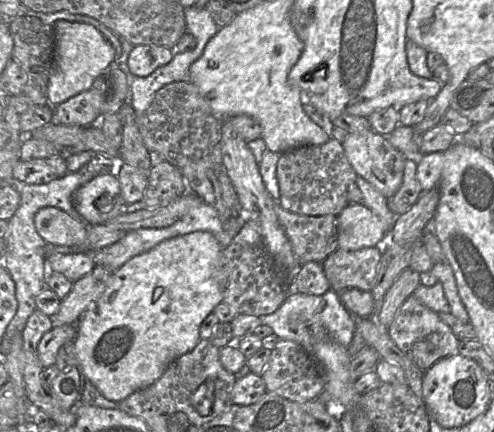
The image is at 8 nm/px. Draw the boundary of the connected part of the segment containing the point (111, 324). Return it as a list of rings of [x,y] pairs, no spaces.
[[[195,231],[164,240],[113,272],[104,292],[78,321],[73,342],[85,378],[108,400],[119,403],[135,391],[152,385],[174,360],[196,347],[201,339],[201,323],[223,300],[221,251],[213,234]]]

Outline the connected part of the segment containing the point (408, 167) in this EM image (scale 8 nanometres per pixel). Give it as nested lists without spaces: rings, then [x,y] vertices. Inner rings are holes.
[[[406,159],[402,184],[393,196],[387,198],[388,208],[401,215],[417,202],[422,192],[417,179],[417,163]]]

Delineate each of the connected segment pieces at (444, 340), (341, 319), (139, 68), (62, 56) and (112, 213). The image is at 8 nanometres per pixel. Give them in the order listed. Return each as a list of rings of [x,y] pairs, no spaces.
[[[410,295],[397,310],[388,327],[389,335],[397,347],[422,370],[426,371],[437,361],[458,353],[459,340],[451,328],[436,312]]]
[[[329,289],[322,295],[301,293],[289,294],[272,314],[259,316],[262,324],[268,325],[279,339],[292,340],[308,350],[312,340],[330,337],[344,346],[349,346],[354,337],[356,320],[340,301],[340,295]]]
[[[153,44],[134,46],[127,60],[129,72],[138,77],[149,76],[158,67],[168,64],[173,55],[173,48]]]
[[[59,20],[52,26],[55,51],[48,82],[48,100],[50,105],[57,106],[88,90],[98,76],[106,74],[113,63],[115,49],[104,35],[90,24]]]
[[[115,173],[94,176],[74,192],[72,202],[81,218],[90,225],[108,223],[126,206]]]

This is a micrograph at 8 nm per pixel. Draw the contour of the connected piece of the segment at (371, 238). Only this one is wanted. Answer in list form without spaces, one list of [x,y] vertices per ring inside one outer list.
[[[352,203],[338,214],[337,229],[338,248],[359,250],[378,245],[390,227],[363,203]]]

